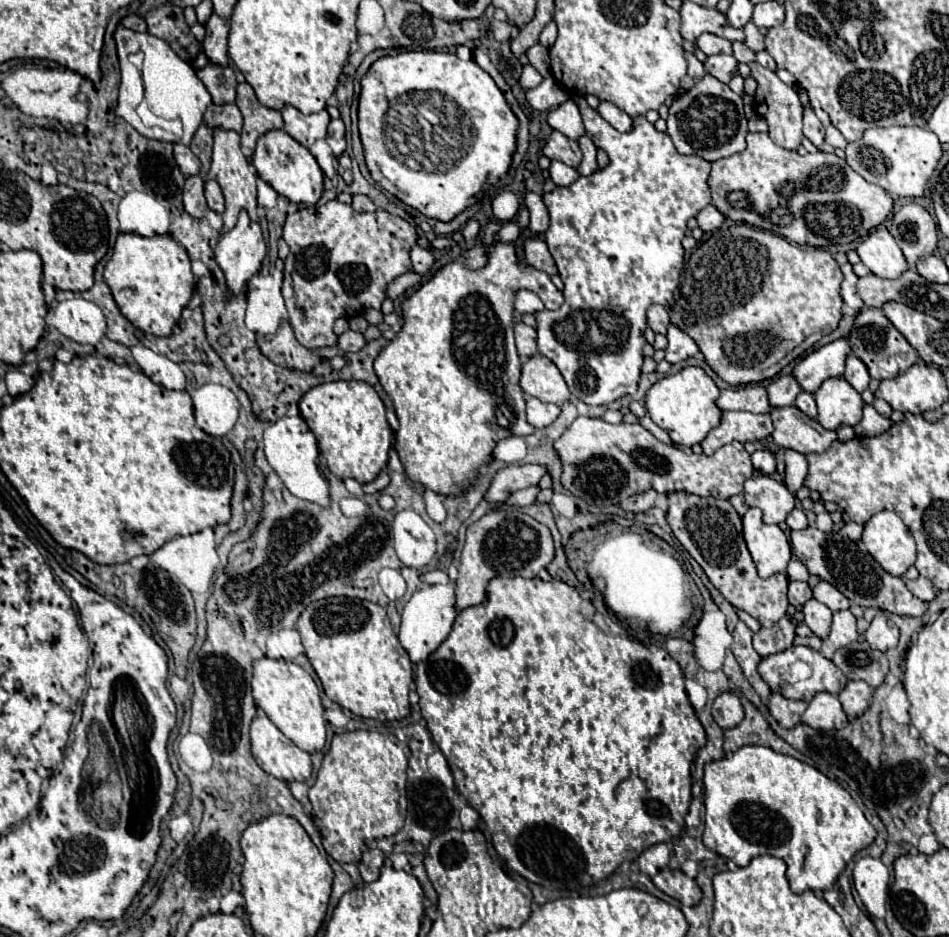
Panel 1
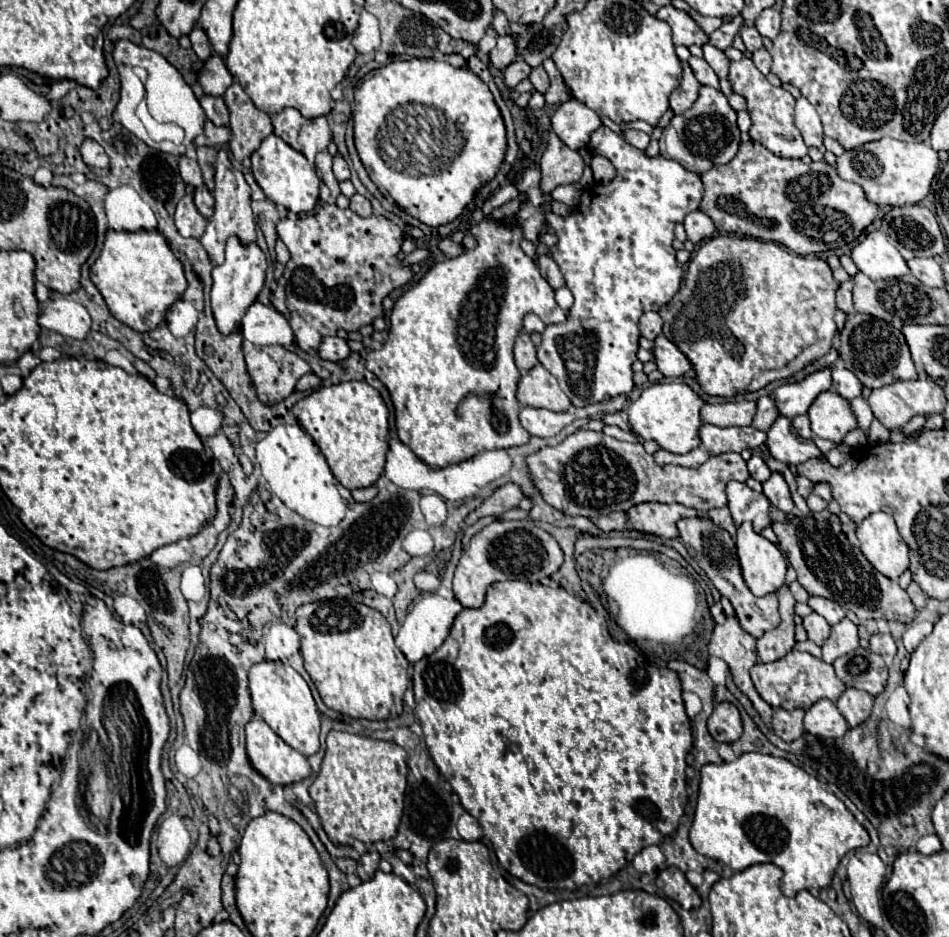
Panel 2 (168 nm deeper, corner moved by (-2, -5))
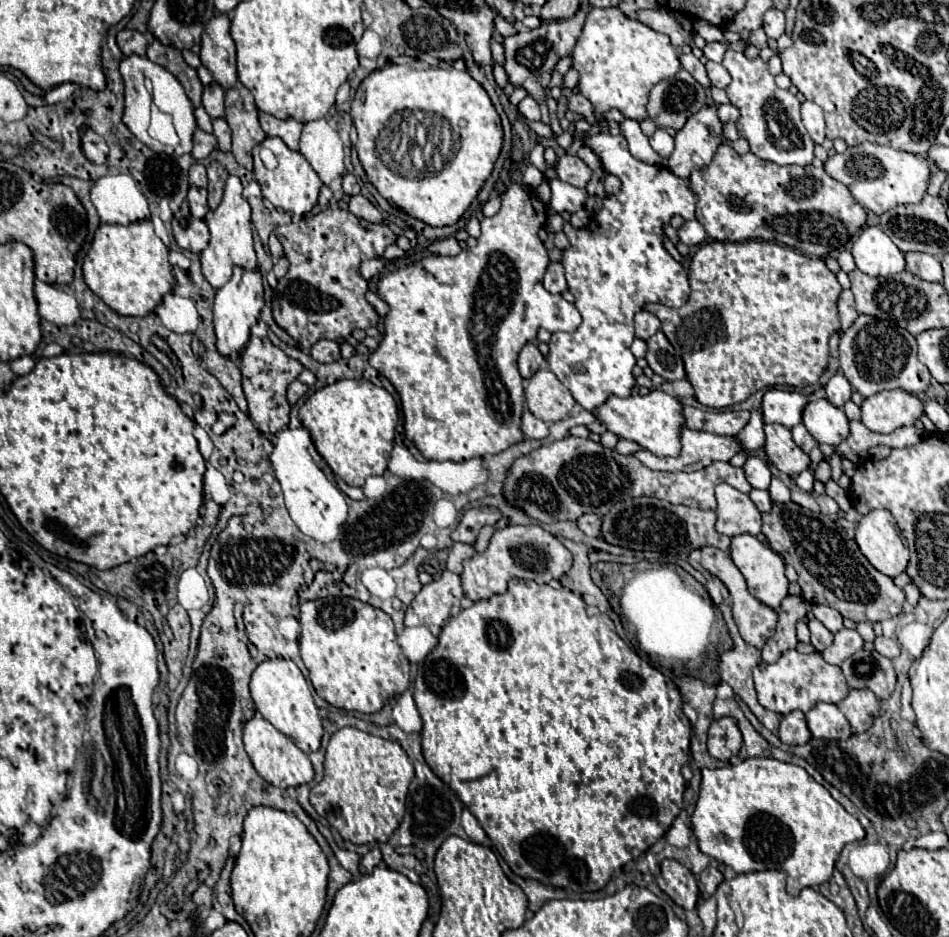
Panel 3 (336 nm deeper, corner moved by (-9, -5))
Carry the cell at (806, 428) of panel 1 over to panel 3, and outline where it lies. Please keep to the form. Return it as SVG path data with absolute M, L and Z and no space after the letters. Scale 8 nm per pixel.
M766 425L764 433L766 433L764 451L768 461L788 477L792 479L798 477L808 467L810 457L796 447L796 443L790 437L790 429L782 425Z

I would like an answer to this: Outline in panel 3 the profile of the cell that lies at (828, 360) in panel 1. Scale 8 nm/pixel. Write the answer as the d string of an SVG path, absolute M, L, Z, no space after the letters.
M768 389L762 397L760 413L764 423L780 423L792 429L802 421L802 409L808 403L808 395L786 389Z

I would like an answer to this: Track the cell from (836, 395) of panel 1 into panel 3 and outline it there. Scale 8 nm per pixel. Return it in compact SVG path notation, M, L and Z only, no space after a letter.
M826 399L810 401L802 411L802 423L818 443L840 445L850 433L844 411Z

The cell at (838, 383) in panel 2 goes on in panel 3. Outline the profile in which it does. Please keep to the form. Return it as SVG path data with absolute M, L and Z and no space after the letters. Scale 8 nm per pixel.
M836 373L836 375L824 385L824 391L826 391L826 399L828 399L834 407L844 407L844 403L850 399L852 387L850 387L850 383L846 381L846 377L844 377L842 373Z

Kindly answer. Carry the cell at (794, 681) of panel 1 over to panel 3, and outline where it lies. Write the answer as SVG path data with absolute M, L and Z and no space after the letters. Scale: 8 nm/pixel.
M796 649L786 651L776 663L760 663L754 667L754 687L758 693L758 701L764 709L776 711L780 715L786 715L794 709L800 709L808 713L816 703L840 703L848 695L848 685L842 675L842 669L830 663L824 663L820 653L802 655Z

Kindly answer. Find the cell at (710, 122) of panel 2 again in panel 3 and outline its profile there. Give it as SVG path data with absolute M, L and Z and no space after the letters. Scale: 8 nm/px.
M716 105L702 107L674 135L676 149L668 159L668 169L676 177L686 179L690 177L692 169L700 165L708 165L720 143L726 143L716 109L718 109Z

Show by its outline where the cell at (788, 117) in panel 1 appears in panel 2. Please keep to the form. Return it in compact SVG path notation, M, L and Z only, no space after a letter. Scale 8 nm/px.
M743 57L739 63L731 63L729 81L733 85L733 91L747 99L747 111L753 121L749 129L751 139L759 141L763 147L767 147L779 157L803 159L807 155L807 145L803 143L803 137L795 127L795 97L783 87L773 87L767 77L755 67L755 63L747 57Z

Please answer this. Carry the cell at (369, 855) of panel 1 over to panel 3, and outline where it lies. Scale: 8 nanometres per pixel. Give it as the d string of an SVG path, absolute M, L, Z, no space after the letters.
M376 847L376 849L370 849L370 851L360 859L360 873L362 873L362 875L370 875L372 869L374 869L380 861L382 861L380 849L378 849L378 847Z

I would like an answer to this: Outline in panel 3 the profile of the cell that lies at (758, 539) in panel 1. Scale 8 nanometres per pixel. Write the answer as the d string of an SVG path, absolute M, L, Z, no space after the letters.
M738 535L738 537L734 537L732 543L730 543L730 557L732 557L734 565L740 569L740 573L744 575L744 579L748 583L748 591L752 593L752 597L756 597L766 607L778 611L782 599L788 595L788 579L784 575L784 561L782 561L782 557L778 553L774 553L768 545L760 543L752 535Z

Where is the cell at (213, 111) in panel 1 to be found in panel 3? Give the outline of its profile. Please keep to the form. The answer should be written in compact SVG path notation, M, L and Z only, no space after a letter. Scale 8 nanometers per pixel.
M196 129L196 131L194 131L194 149L192 149L190 155L192 155L196 161L202 161L202 159L206 159L214 149L216 149L216 137L214 137L214 135L208 135L208 133L200 131L200 129Z

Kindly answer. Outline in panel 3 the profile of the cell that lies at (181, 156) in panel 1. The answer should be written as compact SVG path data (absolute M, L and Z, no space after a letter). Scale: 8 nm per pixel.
M192 163L192 167L190 167L190 185L194 185L194 187L206 187L208 185L206 167L202 163Z

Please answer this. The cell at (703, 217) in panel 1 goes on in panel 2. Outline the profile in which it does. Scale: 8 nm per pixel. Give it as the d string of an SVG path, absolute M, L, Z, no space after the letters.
M693 211L685 217L683 221L685 225L685 231L687 231L687 237L693 241L693 243L701 243L701 241L707 241L713 237L715 233L715 223L709 219L709 215L705 215L703 211Z

